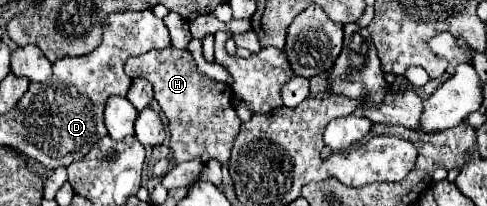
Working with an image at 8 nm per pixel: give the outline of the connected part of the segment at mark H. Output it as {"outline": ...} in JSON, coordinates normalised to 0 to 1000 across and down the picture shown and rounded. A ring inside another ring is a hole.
{"outline":[[[355,223],[310,243],[281,282],[265,282],[257,301],[257,350],[269,379],[302,379],[314,408],[318,485],[347,583],[347,718],[355,728],[355,767],[363,796],[396,777],[400,757],[409,757],[417,786],[433,767],[446,767],[450,786],[470,777],[474,699],[491,650],[495,602],[478,524],[474,427],[405,350],[405,311],[388,243],[368,243]]]}

